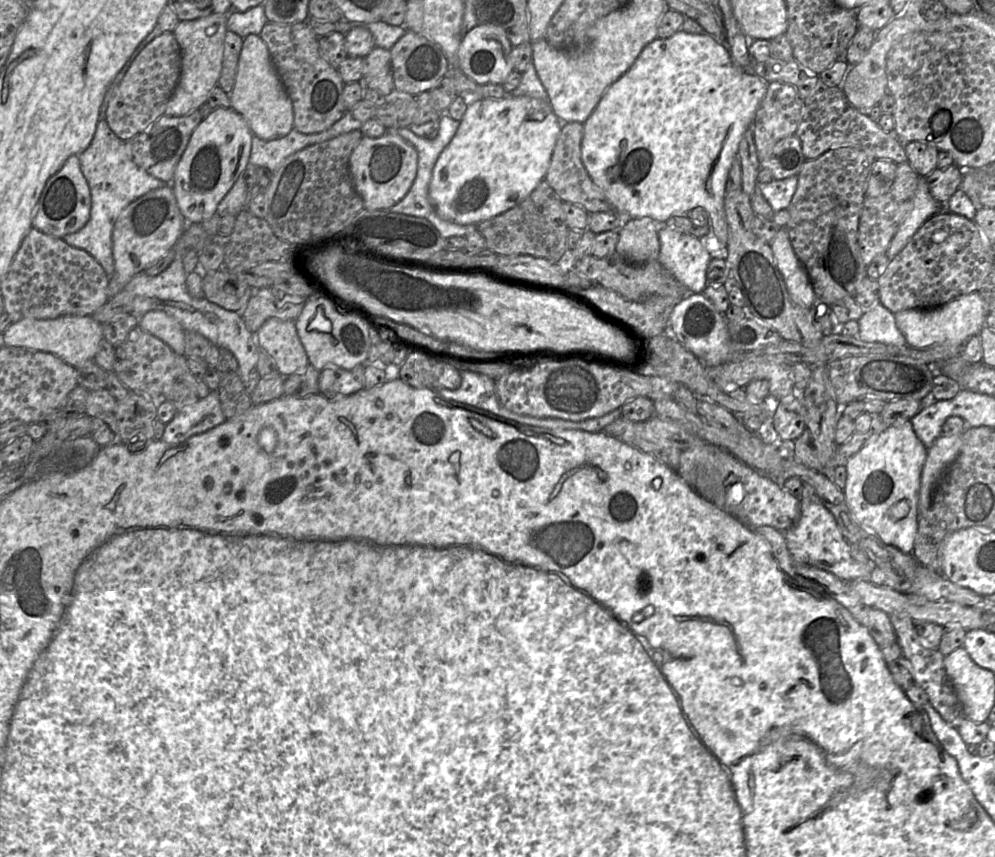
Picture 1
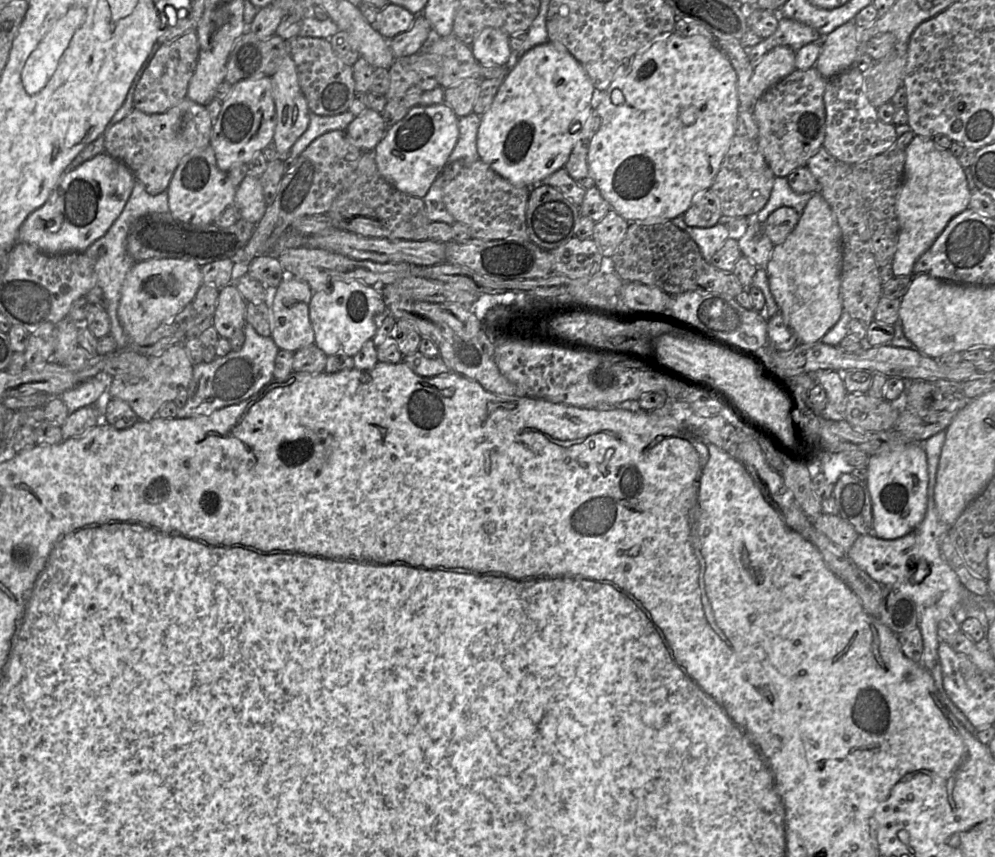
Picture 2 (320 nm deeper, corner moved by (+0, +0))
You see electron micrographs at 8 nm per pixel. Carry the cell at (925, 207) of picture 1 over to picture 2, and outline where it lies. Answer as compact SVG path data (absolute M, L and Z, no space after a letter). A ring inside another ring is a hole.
M915 135L905 151L904 177L896 201L899 234L891 264L896 277L914 276L913 266L915 262L933 245L948 222L969 207L971 196L964 168L960 165L958 158L949 149L938 146L933 138Z

